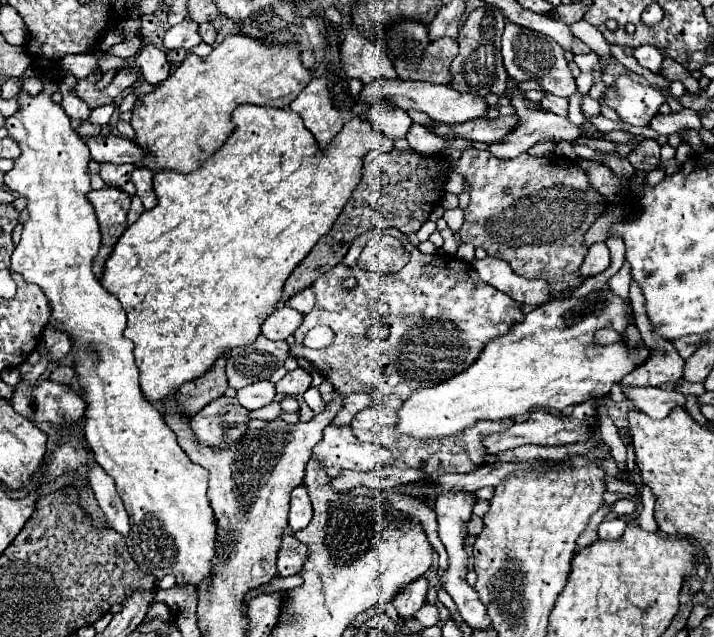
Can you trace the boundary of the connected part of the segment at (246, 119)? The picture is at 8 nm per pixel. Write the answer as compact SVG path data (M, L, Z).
M242 104L234 110L232 118L236 124L234 134L198 170L194 170L192 174L180 174L180 172L172 172L172 170L168 170L168 172L162 170L160 174L156 172L156 176L154 176L154 190L158 192L156 208L144 212L132 226L128 226L124 236L114 246L114 250L106 262L106 268L104 268L102 286L110 288L110 292L116 298L120 298L120 302L124 304L124 310L128 314L126 338L132 336L130 340L136 346L136 364L140 368L140 388L150 402L158 402L158 400L166 398L168 394L174 394L184 382L202 376L208 370L208 366L212 366L216 362L220 352L232 350L236 346L246 346L260 334L260 320L264 320L268 314L274 312L274 306L282 296L282 288L284 288L286 278L308 256L312 246L324 234L328 234L328 230L332 228L332 224L336 222L336 218L344 210L352 190L358 186L358 182L362 178L362 158L366 156L366 152L370 152L370 150L390 152L394 148L392 140L384 138L384 134L380 134L372 126L372 122L368 122L368 118L352 118L352 122L346 122L344 128L340 130L340 134L336 134L336 138L324 150L318 146L316 138L304 128L302 118L296 112L292 112L290 108L280 110L280 108Z

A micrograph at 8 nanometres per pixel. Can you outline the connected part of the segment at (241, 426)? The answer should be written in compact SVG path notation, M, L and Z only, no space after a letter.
M220 396L192 416L192 430L202 444L224 448L244 436L248 420L248 410L236 398Z

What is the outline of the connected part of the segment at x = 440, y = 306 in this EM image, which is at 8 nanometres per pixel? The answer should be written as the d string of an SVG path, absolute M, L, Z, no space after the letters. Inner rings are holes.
M374 230L356 238L346 258L312 284L316 306L294 332L294 338L304 338L310 328L322 324L332 328L334 342L328 348L310 350L302 346L302 340L296 340L296 346L290 348L290 356L308 358L340 394L370 392L378 396L376 404L358 412L350 424L360 442L376 442L388 448L398 460L406 462L410 468L422 470L430 478L466 470L468 458L472 470L484 456L470 456L470 452L468 456L460 456L458 452L442 456L440 438L436 438L436 442L424 442L408 438L408 434L396 434L396 410L412 390L434 386L472 366L480 350L484 350L492 338L504 336L510 326L524 320L520 304L486 284L470 262L450 254L422 254L402 232L398 232L398 240L404 242L410 252L406 268L388 276L360 270L356 260L370 236L374 236ZM348 276L358 276L354 292L340 288L342 280Z

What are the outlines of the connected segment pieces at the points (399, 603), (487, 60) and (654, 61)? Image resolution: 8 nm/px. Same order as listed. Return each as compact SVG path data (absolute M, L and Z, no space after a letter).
M418 578L416 582L410 582L408 586L404 586L404 590L400 590L400 594L396 594L396 602L392 602L392 604L404 620L414 618L414 614L420 610L420 606L426 600L426 590L428 590L428 580Z
M482 6L470 12L464 28L460 30L456 42L460 46L458 56L454 58L450 70L452 70L452 86L456 86L458 92L474 92L478 96L488 96L492 92L502 94L506 90L506 80L508 74L502 64L502 54L500 54L500 36L504 30L504 16L500 10L492 6Z
M640 46L634 50L634 58L638 60L638 64L649 69L653 73L658 74L662 65L662 54L658 48L654 46Z

